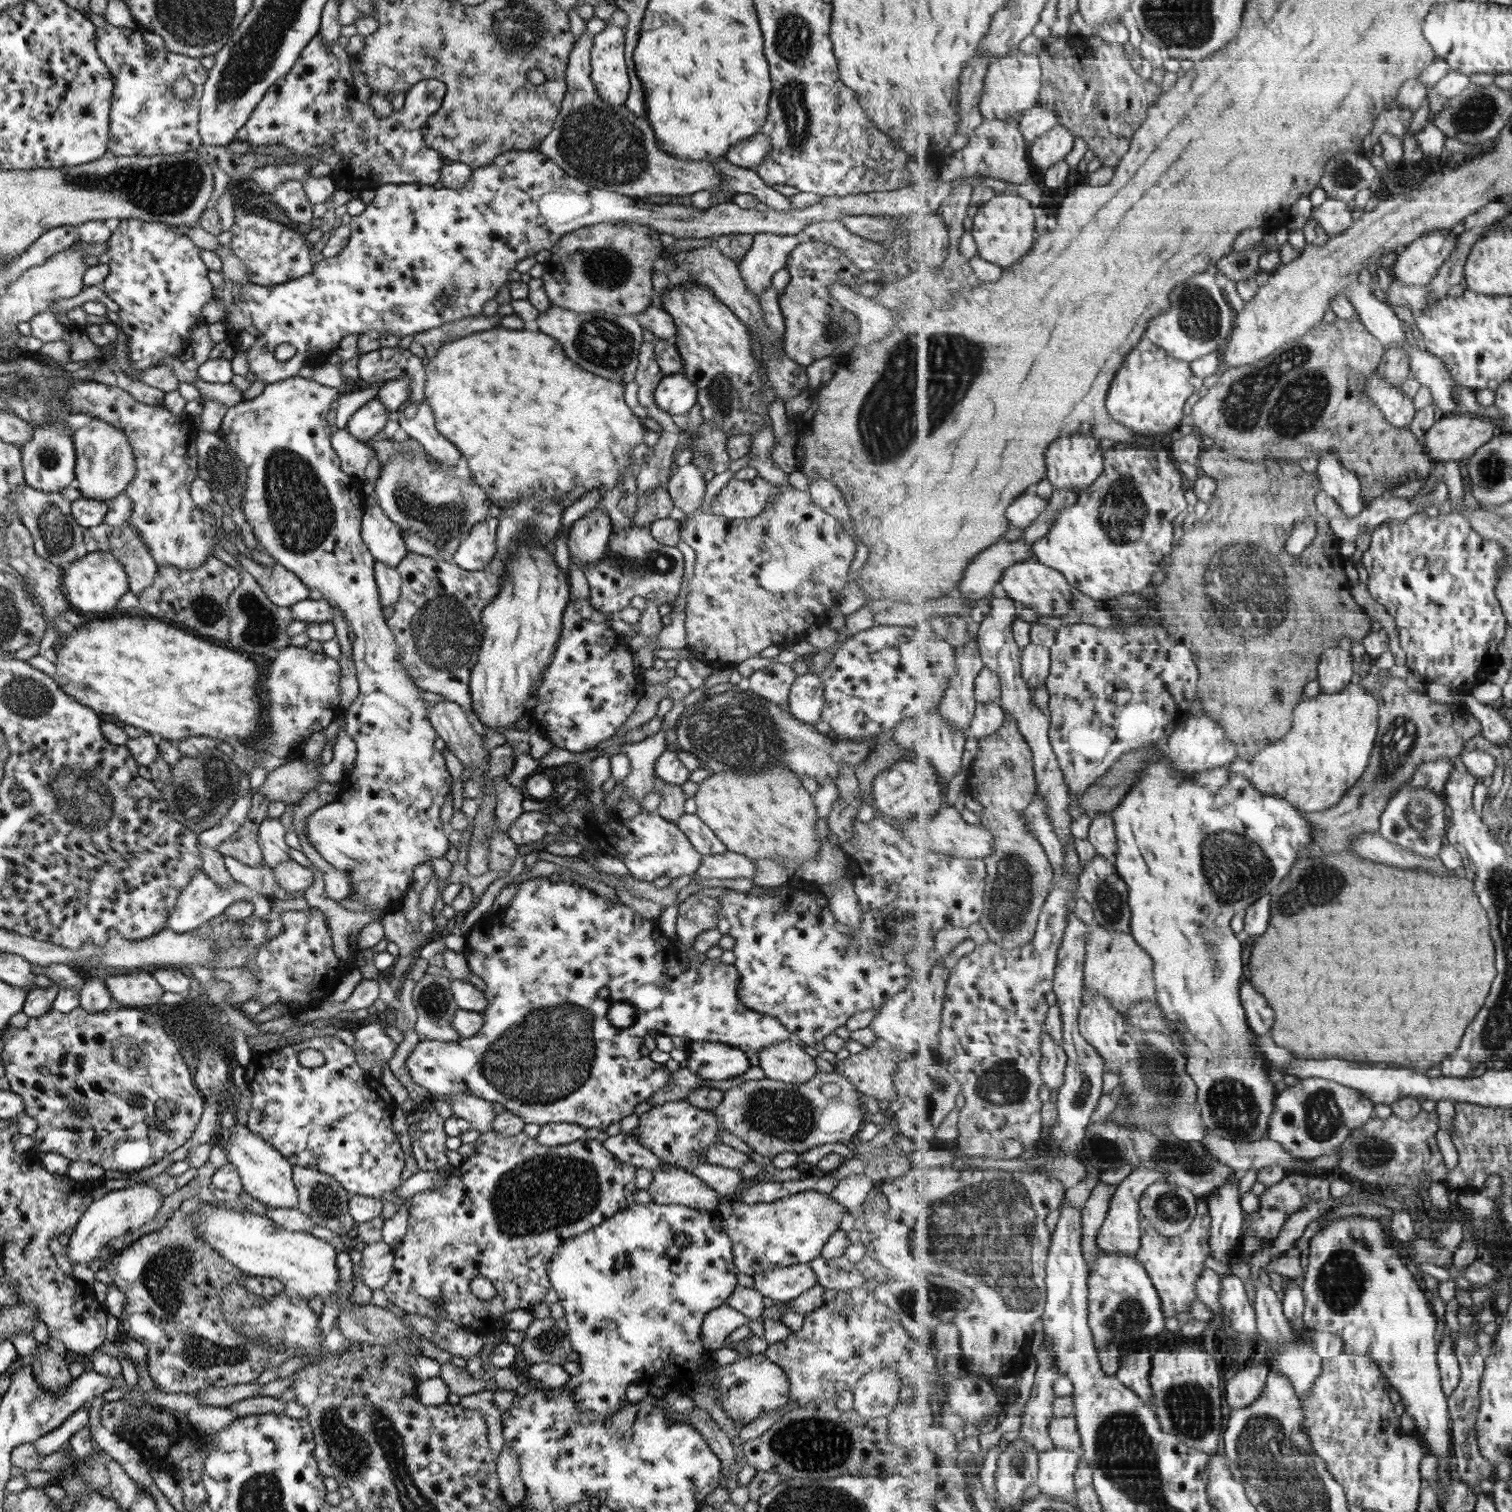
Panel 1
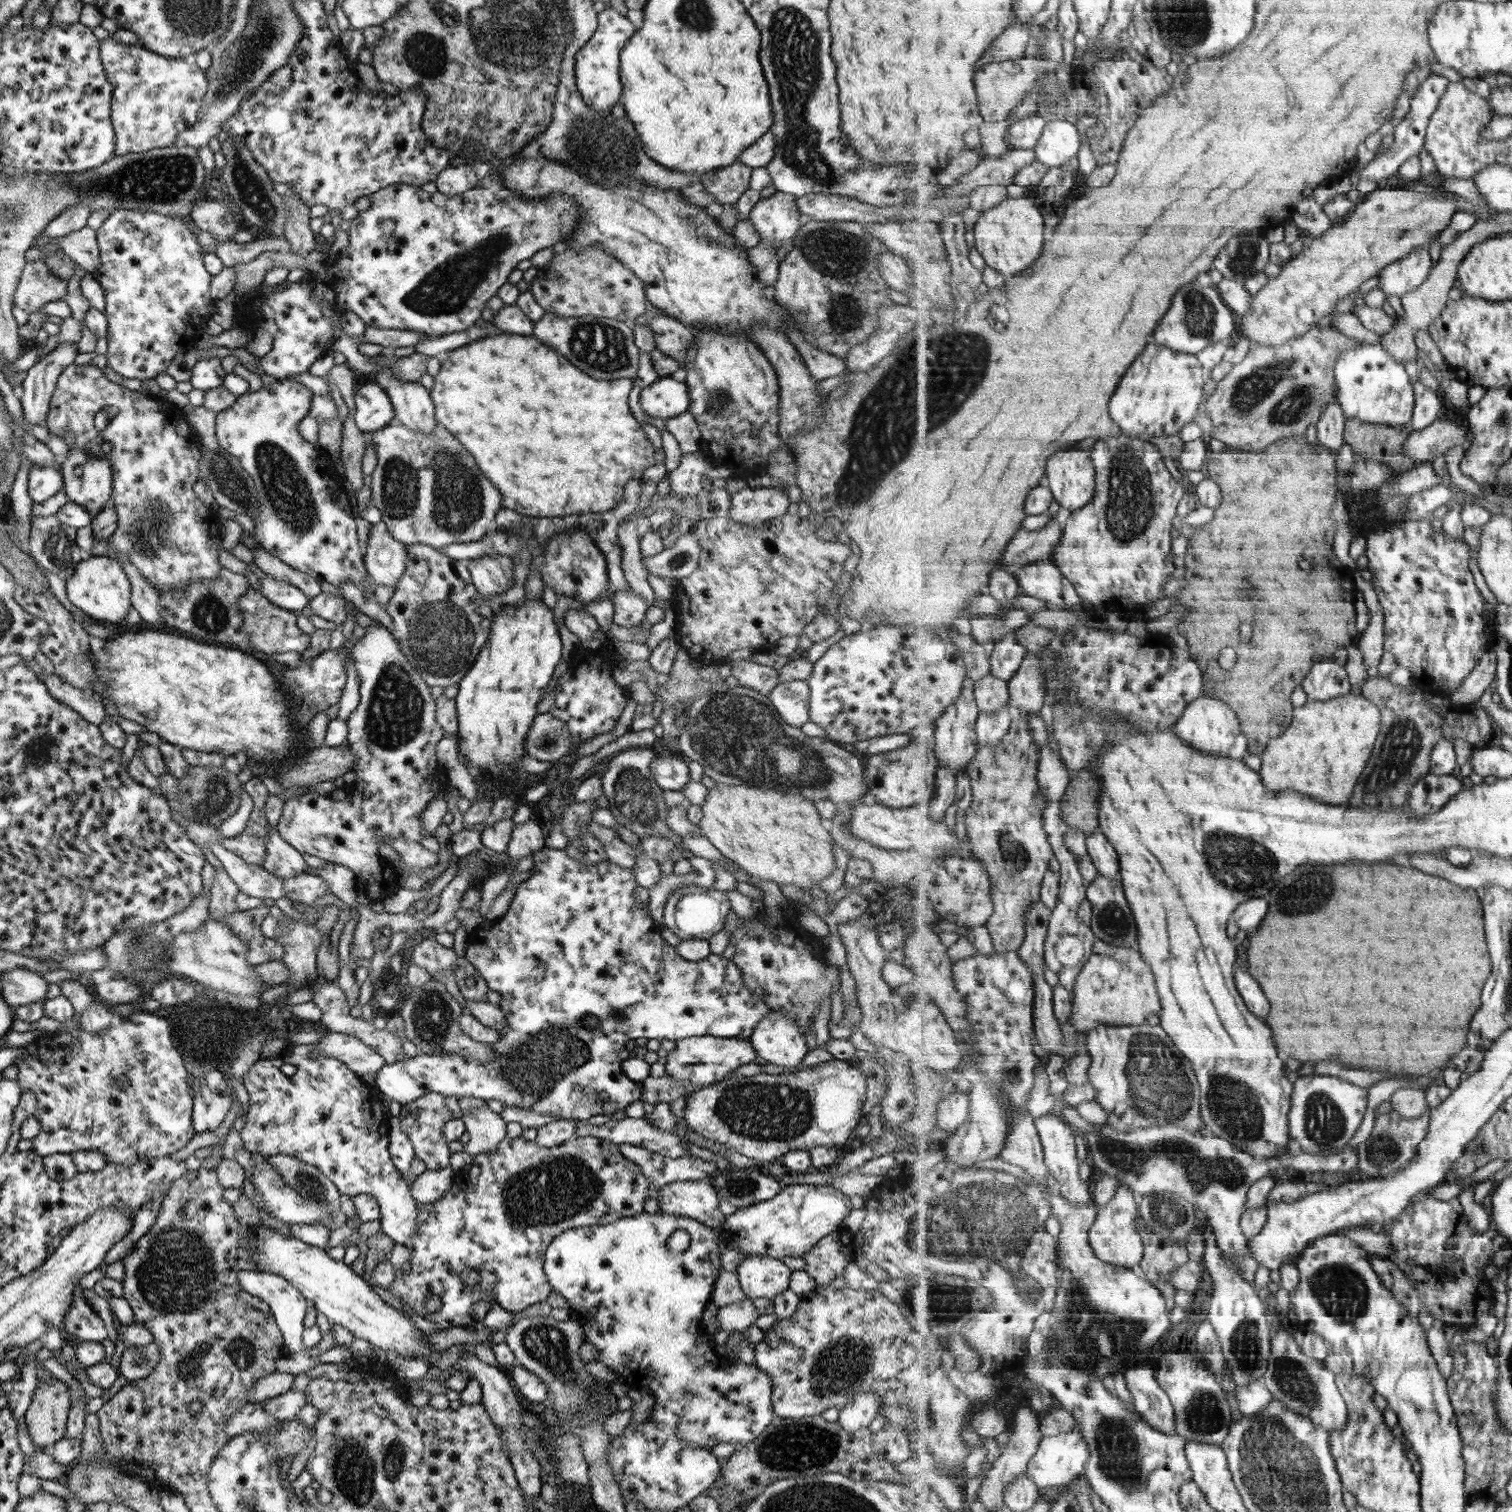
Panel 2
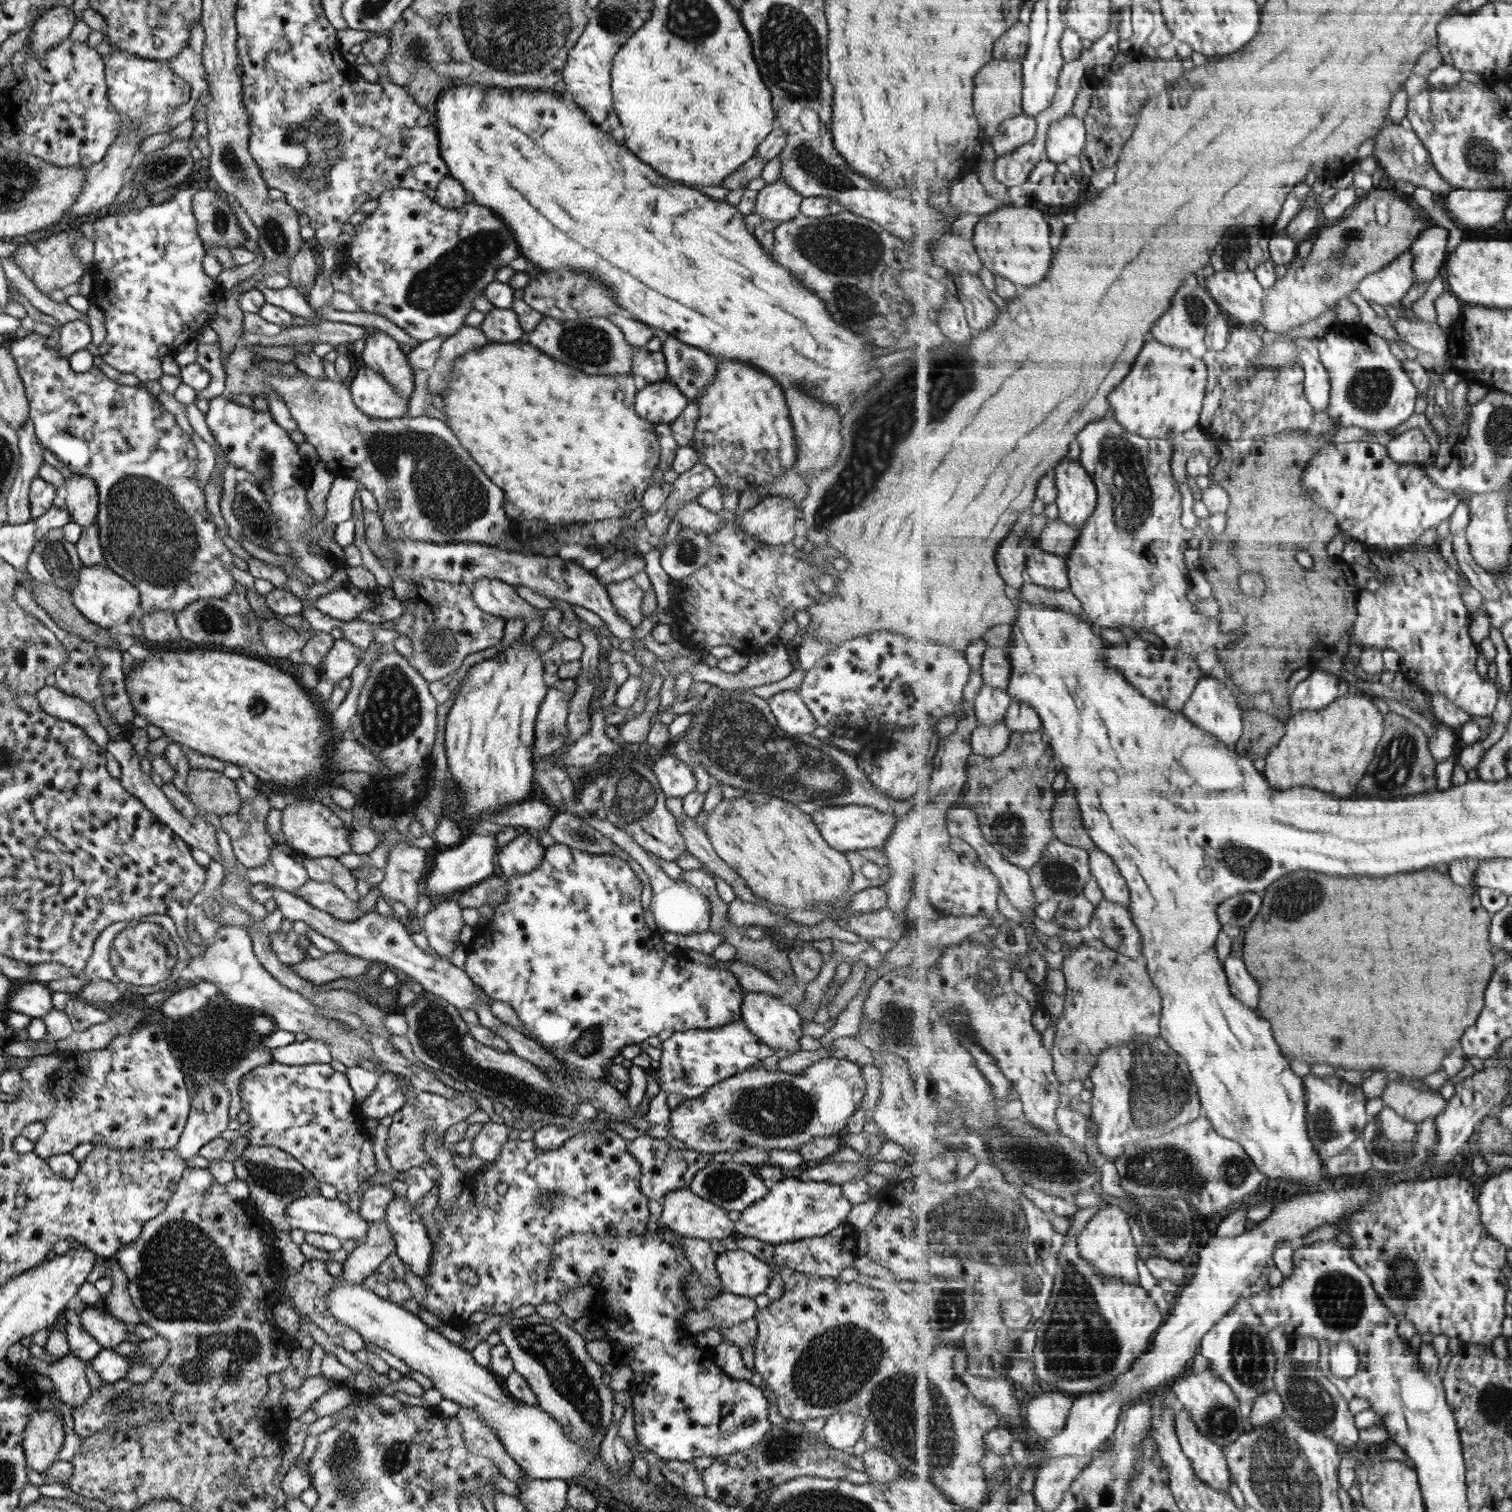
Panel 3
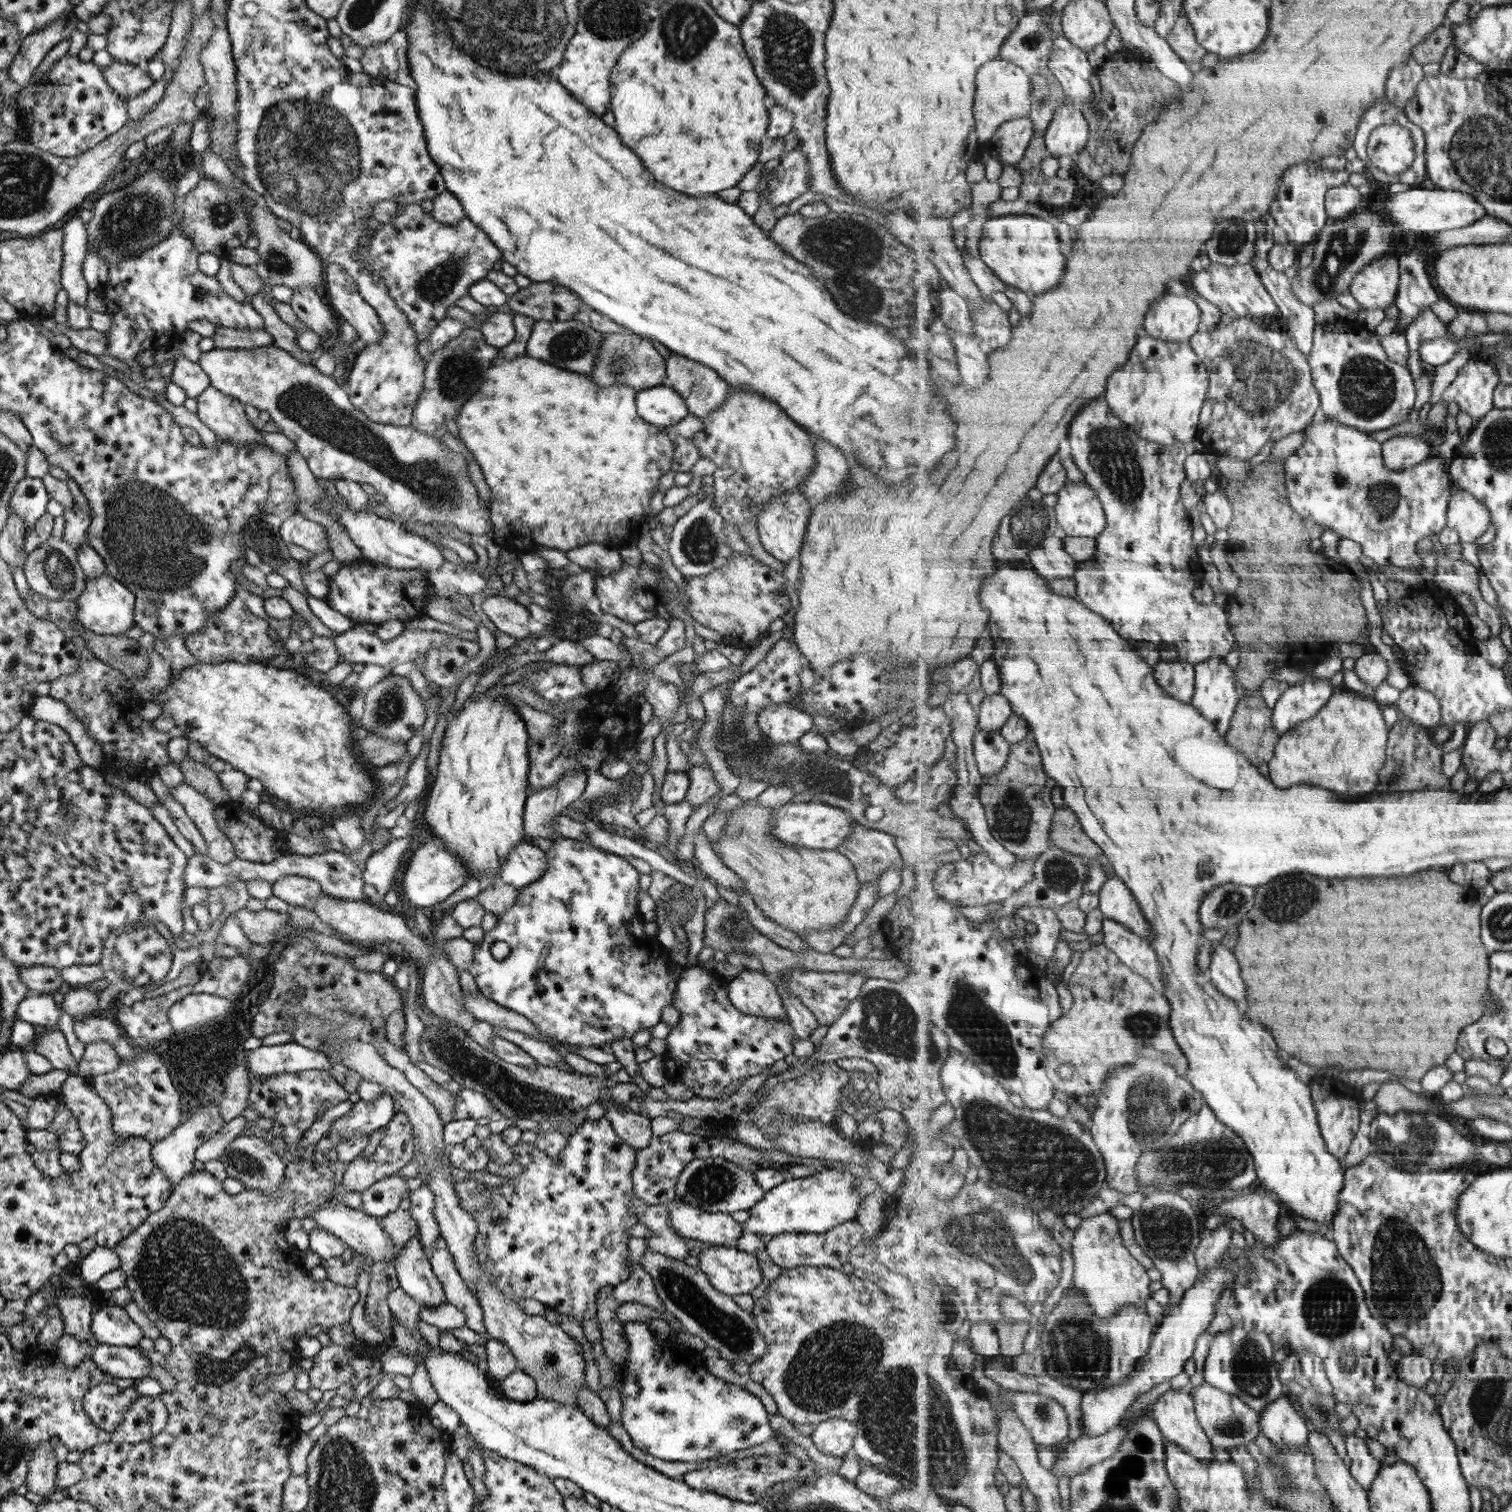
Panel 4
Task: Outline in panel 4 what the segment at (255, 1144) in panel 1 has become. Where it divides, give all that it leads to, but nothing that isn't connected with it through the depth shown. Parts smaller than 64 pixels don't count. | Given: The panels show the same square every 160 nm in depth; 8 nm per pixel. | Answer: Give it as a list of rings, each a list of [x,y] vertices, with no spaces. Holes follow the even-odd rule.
[[[325,1202],[313,1215],[309,1215],[315,1222],[315,1229],[327,1232],[341,1240],[346,1247],[353,1249],[354,1254],[364,1254],[373,1262],[391,1261],[398,1255],[401,1248],[397,1248],[389,1236],[381,1230],[379,1219],[365,1215],[360,1209],[353,1210],[343,1203]]]

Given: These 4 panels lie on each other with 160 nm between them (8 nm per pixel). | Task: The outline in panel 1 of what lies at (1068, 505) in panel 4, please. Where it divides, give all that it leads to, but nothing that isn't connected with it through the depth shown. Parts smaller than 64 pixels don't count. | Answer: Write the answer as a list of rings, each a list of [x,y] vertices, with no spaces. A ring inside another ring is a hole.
[[[1075,434],[1069,438],[1061,438],[1049,448],[1045,460],[1045,466],[1048,468],[1046,476],[1056,491],[1071,489],[1071,491],[1086,492],[1104,473],[1103,448],[1099,444],[1099,438],[1092,435]]]

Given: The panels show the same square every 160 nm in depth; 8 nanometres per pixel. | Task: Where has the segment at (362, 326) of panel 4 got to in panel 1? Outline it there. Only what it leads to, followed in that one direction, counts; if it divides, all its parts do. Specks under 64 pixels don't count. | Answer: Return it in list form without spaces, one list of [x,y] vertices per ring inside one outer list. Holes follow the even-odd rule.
[[[424,398],[419,402],[405,399],[395,413],[399,428],[419,442],[425,453],[439,463],[455,467],[461,454],[455,445],[441,436],[435,428],[432,410]]]

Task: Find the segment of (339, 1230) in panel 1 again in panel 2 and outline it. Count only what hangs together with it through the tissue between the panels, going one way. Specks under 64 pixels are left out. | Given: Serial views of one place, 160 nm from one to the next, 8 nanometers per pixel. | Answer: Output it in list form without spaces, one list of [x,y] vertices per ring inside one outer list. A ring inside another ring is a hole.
[[[276,1154],[267,1157],[267,1163],[279,1173],[281,1181],[284,1185],[288,1185],[293,1191],[296,1191],[302,1198],[306,1200],[324,1205],[327,1215],[321,1219],[320,1223],[329,1231],[339,1230],[347,1224],[345,1214],[340,1210],[339,1192],[337,1188],[323,1175],[317,1168],[310,1166],[307,1163],[301,1163],[297,1158],[292,1158],[287,1155]]]

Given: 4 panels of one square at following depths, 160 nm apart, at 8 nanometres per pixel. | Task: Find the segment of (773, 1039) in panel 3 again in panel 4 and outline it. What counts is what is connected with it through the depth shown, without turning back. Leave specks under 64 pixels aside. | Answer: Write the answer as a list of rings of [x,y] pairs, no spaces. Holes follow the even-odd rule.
[[[741,969],[741,974],[726,980],[725,985],[726,996],[739,1012],[769,1021],[787,1020],[775,985],[765,974]]]

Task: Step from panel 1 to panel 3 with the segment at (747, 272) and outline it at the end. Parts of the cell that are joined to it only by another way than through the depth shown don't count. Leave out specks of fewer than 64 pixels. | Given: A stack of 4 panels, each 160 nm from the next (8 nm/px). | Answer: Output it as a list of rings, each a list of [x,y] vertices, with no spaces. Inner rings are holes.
[[[778,177],[757,191],[754,210],[764,220],[777,220],[778,224],[793,220],[799,214],[801,195],[784,178]]]

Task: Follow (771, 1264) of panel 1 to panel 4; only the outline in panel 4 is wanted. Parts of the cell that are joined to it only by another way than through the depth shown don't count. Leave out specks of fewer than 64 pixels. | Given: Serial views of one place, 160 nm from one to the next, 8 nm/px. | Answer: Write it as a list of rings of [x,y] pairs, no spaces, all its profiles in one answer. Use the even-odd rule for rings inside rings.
[[[833,1166],[833,1168],[823,1167],[820,1172],[815,1172],[805,1178],[788,1179],[781,1182],[778,1186],[773,1186],[773,1189],[765,1191],[761,1200],[748,1211],[749,1217],[741,1224],[741,1230],[763,1235],[768,1239],[777,1234],[821,1234],[833,1229],[833,1226],[837,1224],[855,1220],[862,1198],[853,1188],[853,1181],[855,1181],[853,1174]]]

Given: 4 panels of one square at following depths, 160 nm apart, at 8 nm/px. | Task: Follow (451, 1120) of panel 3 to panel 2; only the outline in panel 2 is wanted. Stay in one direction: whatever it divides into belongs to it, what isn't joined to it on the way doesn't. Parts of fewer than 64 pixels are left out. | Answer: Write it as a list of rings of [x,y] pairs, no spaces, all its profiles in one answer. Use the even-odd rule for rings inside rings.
[[[434,1092],[425,1093],[400,1106],[398,1115],[400,1129],[411,1142],[415,1158],[425,1164],[426,1170],[440,1170],[448,1166],[450,1152],[447,1142],[443,1138],[442,1128],[446,1122],[453,1118],[455,1118],[454,1114],[445,1106],[443,1097]]]

